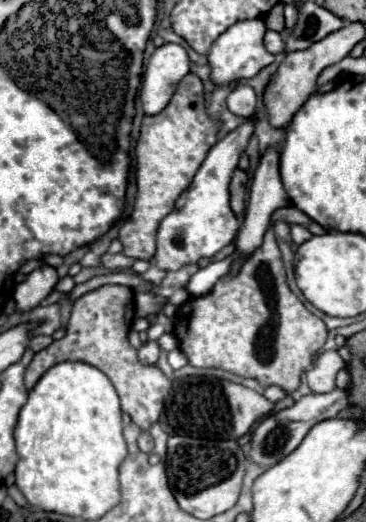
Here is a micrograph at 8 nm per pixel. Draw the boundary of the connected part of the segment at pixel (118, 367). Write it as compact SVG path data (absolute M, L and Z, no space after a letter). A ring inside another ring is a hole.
M101 286L95 292L83 294L73 306L67 334L61 340L55 340L49 348L37 352L31 364L27 366L27 372L25 372L27 390L31 390L35 382L51 366L65 362L65 360L79 360L79 362L87 362L99 368L101 372L109 376L109 380L113 382L119 394L121 412L127 414L141 430L147 430L153 422L157 422L163 410L165 394L171 388L171 380L167 384L167 376L157 366L145 366L137 360L137 348L133 348L133 344L127 338L131 322L135 318L131 316L131 312L135 310L133 300L135 300L133 290L125 286ZM105 310L125 312L127 316L105 316Z

